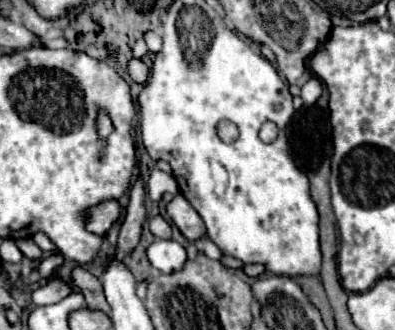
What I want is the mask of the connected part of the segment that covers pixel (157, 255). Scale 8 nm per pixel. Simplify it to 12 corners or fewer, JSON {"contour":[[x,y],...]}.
{"contour":[[157,239],[147,257],[161,273],[173,273],[187,261],[185,247]]}

